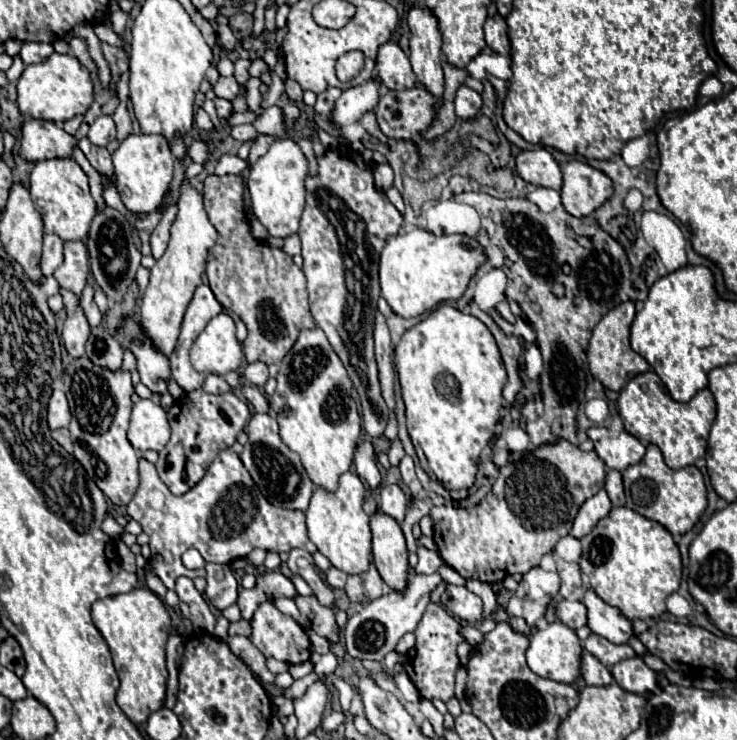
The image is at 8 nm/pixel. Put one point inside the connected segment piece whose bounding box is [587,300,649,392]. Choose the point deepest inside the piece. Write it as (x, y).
(609, 360)

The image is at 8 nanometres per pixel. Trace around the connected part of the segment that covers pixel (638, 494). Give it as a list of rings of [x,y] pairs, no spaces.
[[[655,444],[647,446],[647,454],[643,456],[641,462],[629,466],[623,472],[623,484],[627,496],[625,506],[643,514],[645,518],[657,520],[673,536],[689,532],[707,508],[707,486],[699,468],[697,466],[685,466],[679,470],[669,468],[663,460],[661,450]]]

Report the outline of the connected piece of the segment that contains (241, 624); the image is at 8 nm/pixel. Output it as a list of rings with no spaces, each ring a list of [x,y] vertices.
[[[241,619],[238,622],[230,623],[228,634],[232,635],[242,635],[248,637],[251,634],[251,624],[250,621]]]

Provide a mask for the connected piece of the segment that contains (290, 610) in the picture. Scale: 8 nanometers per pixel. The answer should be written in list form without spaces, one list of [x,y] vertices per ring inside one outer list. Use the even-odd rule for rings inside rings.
[[[286,598],[286,600],[275,599],[272,602],[284,614],[290,615],[299,623],[303,622],[294,600]]]

